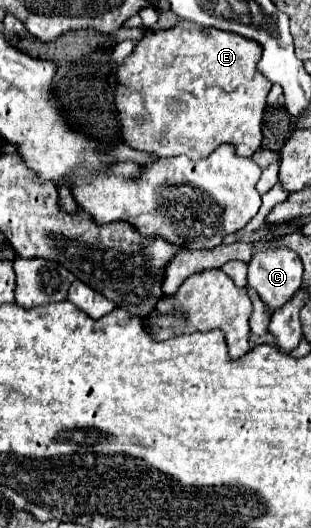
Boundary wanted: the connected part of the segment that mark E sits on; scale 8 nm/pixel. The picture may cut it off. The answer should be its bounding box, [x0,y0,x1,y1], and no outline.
[114,21,272,159]

